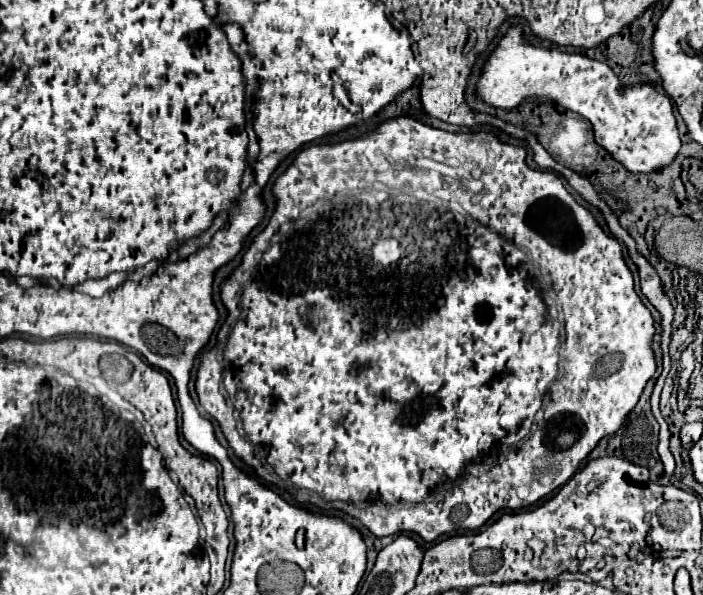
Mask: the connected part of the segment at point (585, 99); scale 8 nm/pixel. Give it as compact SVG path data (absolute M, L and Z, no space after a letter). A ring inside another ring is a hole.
M520 26L508 30L486 62L478 82L478 96L494 108L504 110L512 110L524 100L552 100L562 104L566 110L588 118L594 126L596 142L634 174L662 170L670 166L680 152L680 134L666 94L656 88L628 90L608 64L588 56L530 46L524 42Z

